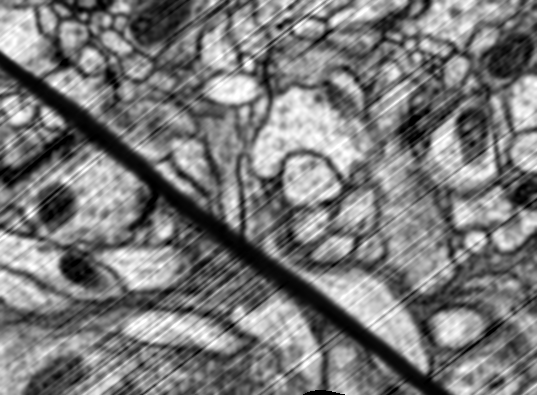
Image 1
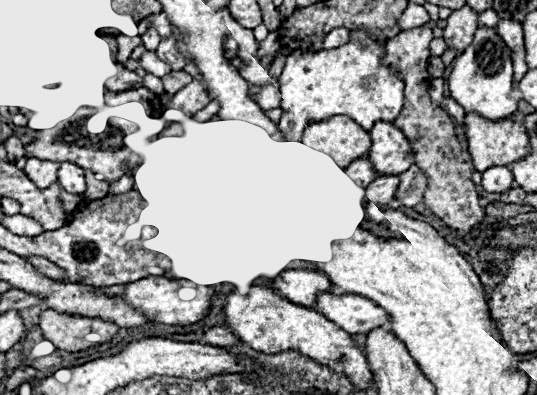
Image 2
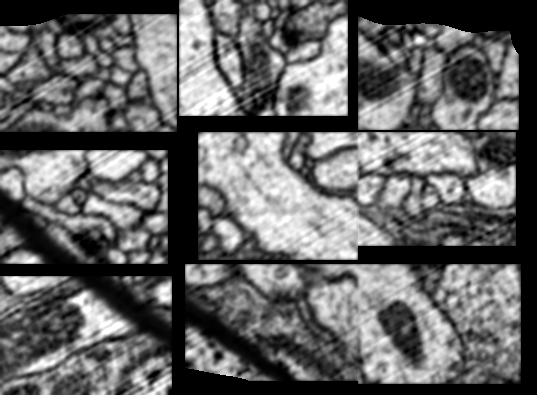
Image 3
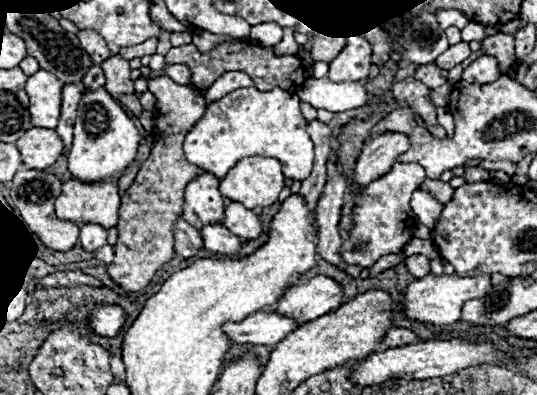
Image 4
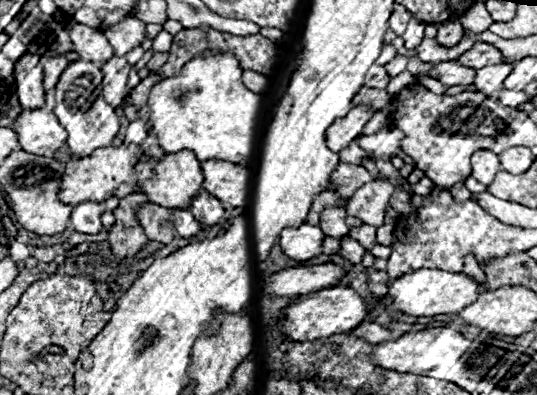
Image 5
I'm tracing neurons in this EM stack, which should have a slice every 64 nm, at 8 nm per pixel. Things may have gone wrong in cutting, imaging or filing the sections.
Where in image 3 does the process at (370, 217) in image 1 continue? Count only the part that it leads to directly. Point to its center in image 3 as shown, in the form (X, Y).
(412, 144)

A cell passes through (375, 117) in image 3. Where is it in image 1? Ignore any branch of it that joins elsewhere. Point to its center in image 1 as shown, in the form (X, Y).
(313, 119)

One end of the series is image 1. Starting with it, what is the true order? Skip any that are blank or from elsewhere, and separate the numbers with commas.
1, 4, 2, 5, 3

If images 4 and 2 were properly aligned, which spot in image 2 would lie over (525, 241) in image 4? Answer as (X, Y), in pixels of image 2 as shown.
(96, 253)

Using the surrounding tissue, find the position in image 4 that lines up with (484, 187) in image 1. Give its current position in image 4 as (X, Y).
(82, 184)

